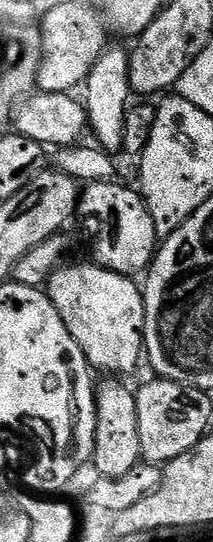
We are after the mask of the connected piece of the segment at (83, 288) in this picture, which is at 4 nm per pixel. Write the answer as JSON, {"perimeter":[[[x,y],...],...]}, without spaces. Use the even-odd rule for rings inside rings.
{"perimeter":[[[96,263],[61,264],[45,285],[46,294],[55,304],[67,332],[83,348],[85,359],[94,371],[106,370],[109,376],[125,376],[143,358],[145,300],[140,285],[132,277],[111,272]]]}

